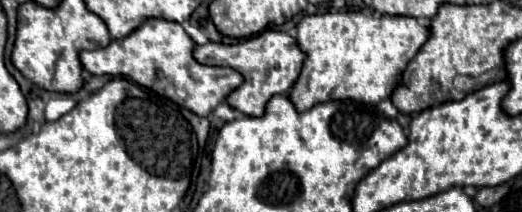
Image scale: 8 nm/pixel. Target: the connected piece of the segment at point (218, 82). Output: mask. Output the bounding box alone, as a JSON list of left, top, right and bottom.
[79,18,243,116]

